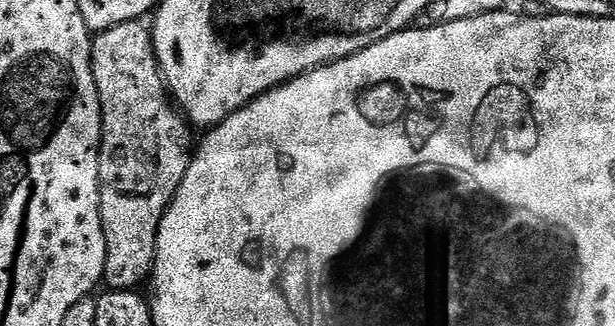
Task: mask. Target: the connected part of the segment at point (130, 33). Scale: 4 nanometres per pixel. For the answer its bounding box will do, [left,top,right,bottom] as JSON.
[93,20,195,291]

